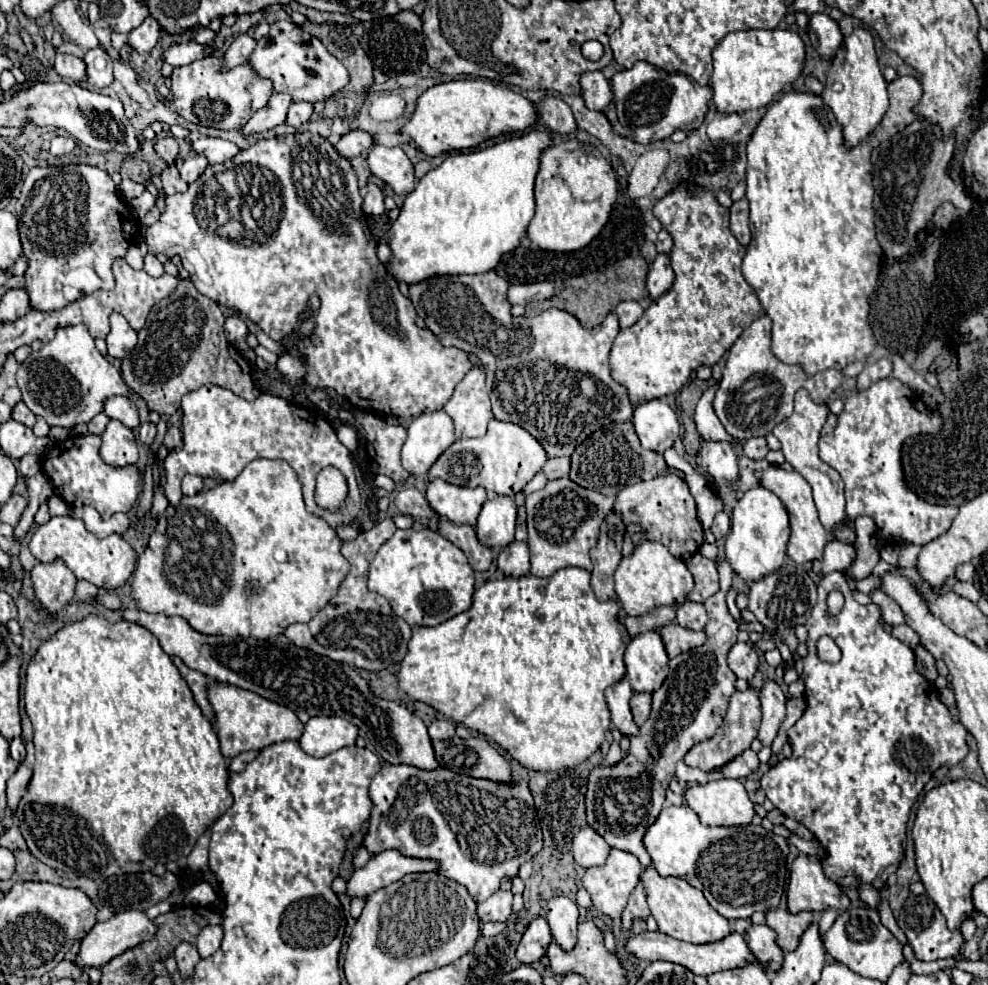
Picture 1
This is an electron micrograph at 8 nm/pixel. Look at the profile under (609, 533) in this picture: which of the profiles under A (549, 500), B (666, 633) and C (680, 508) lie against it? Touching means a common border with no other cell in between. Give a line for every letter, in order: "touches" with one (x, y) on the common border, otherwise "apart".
A: touches (596, 541)
B: apart
C: touches (620, 519)

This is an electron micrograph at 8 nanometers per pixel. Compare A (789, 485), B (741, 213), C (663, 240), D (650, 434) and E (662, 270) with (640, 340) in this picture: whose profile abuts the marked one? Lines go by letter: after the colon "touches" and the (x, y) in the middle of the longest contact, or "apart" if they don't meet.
A: apart
B: touches (732, 233)
C: touches (670, 236)
D: touches (649, 400)
E: touches (672, 283)

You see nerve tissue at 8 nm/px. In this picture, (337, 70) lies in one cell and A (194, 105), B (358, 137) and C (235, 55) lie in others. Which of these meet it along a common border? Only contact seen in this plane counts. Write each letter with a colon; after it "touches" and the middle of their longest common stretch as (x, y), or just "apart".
A: touches (260, 77)
B: apart
C: touches (252, 51)

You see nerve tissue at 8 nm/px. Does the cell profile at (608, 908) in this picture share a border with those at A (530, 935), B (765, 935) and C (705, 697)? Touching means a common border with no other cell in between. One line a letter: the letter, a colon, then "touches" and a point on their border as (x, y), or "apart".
A: apart
B: apart
C: touches (631, 853)

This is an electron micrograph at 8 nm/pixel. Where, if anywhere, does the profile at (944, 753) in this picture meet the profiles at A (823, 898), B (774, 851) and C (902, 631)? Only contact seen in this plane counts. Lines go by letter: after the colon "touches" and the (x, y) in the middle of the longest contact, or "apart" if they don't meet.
A: touches (826, 876)
B: apart
C: touches (901, 641)

